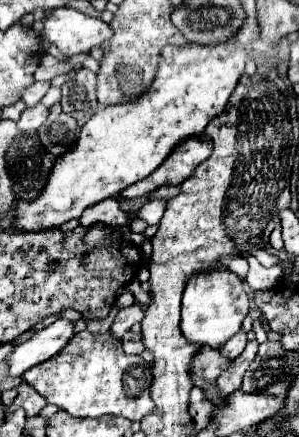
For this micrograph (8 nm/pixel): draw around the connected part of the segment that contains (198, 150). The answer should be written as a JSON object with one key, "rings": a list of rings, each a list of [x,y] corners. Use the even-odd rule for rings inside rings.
{"rings":[[[205,137],[187,139],[179,147],[175,147],[175,151],[163,161],[163,165],[153,175],[133,183],[133,187],[127,187],[125,191],[121,191],[121,195],[125,199],[135,199],[135,197],[151,195],[155,189],[163,185],[181,185],[199,163],[209,159],[211,151],[213,145],[209,139]]]}

